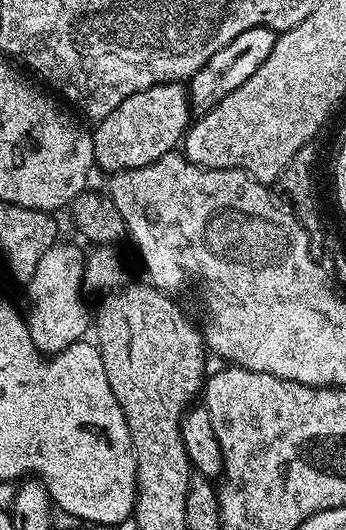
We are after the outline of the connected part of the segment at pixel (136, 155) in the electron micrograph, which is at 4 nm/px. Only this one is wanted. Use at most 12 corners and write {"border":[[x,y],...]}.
{"border":[[182,82],[125,97],[94,124],[95,167],[141,169],[182,144]]}

